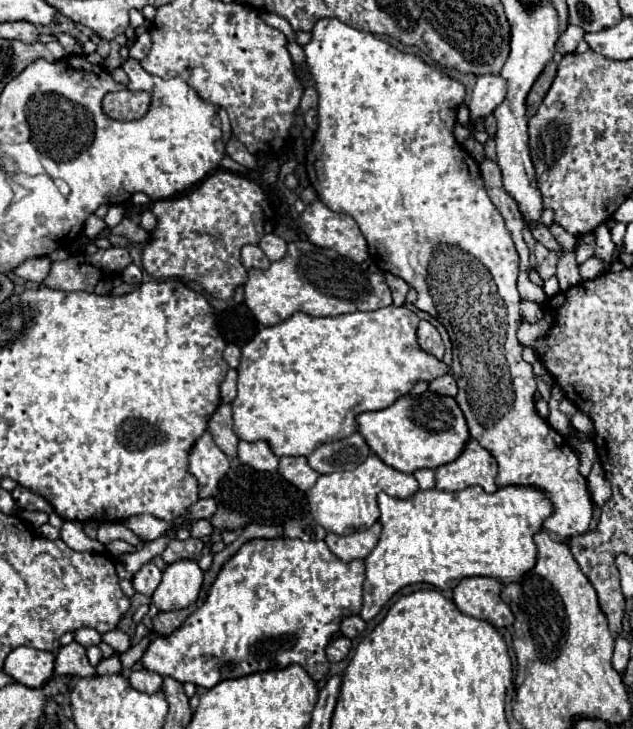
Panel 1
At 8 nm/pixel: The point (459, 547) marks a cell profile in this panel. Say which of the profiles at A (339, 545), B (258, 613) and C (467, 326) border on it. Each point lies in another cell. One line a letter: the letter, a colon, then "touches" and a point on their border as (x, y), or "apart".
A: touches (377, 541)
B: touches (362, 587)
C: touches (541, 490)

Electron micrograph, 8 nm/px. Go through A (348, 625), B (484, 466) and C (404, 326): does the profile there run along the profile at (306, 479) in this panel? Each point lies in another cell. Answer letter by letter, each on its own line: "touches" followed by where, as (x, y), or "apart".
A: apart
B: apart
C: touches (293, 455)

